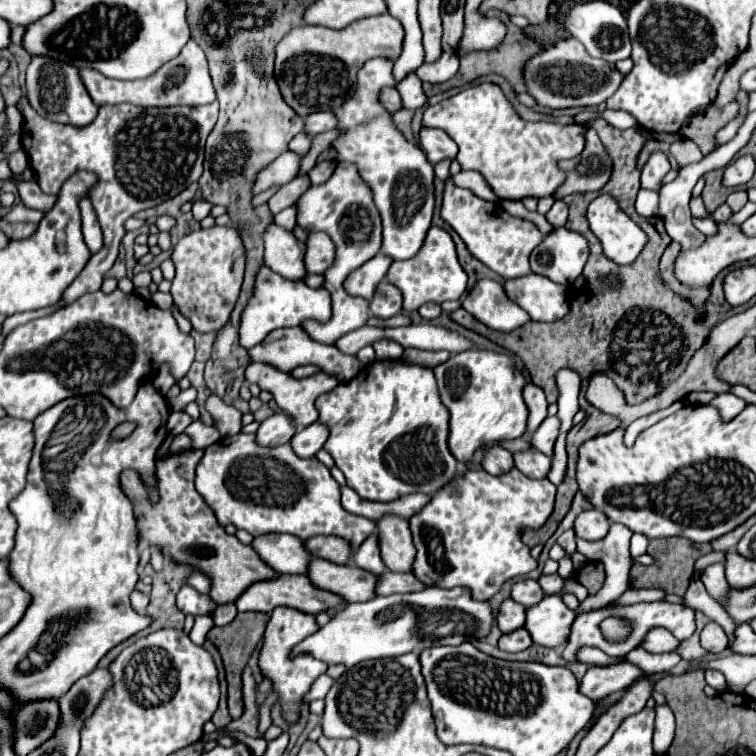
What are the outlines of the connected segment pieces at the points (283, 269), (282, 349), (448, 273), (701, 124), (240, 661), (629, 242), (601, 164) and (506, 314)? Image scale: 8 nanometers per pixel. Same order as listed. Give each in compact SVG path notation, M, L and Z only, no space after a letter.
M271 224L265 240L265 264L287 280L305 280L305 244L299 242L291 232Z
M279 328L277 332L273 332L261 344L257 344L257 346L253 346L249 350L251 360L273 364L275 368L279 368L283 372L291 372L293 368L303 366L303 364L317 364L327 374L339 378L339 382L349 382L361 370L361 362L357 360L357 356L347 356L347 354L339 352L335 346L331 346L331 344L319 344L319 342L315 342L303 328Z
M431 226L425 238L421 252L411 260L393 262L387 272L387 280L395 284L403 294L403 308L417 310L425 302L445 302L445 300L459 300L467 288L467 274L463 272L461 264L457 262L455 244L443 228Z
M729 104L723 110L715 110L715 106L711 106L711 110L707 110L707 114L697 114L695 118L691 118L691 122L687 122L687 126L683 128L681 136L695 140L699 144L701 152L707 156L717 146L715 144L717 130L721 130L737 114L739 114L739 104Z
M243 612L243 614L237 614L231 624L227 624L223 628L213 626L209 630L209 634L207 634L207 638L217 646L219 654L223 658L223 664L225 664L227 688L229 688L229 700L227 700L227 704L229 704L231 718L239 718L241 712L243 712L243 702L241 702L241 672L247 666L247 660L249 660L253 648L261 640L261 634L265 630L267 618L269 618L269 614L263 614L263 612Z
M601 194L589 204L589 226L599 238L603 254L615 264L629 264L645 246L643 230L621 210L613 196Z
M589 128L583 154L571 160L559 160L559 168L567 172L567 182L553 194L555 198L563 198L567 194L597 192L611 178L611 156L605 152L597 132Z
M479 280L461 304L473 318L495 330L515 330L527 324L529 314L511 302L503 286L495 280Z

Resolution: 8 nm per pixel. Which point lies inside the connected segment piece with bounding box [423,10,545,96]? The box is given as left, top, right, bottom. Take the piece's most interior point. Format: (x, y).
(508, 59)

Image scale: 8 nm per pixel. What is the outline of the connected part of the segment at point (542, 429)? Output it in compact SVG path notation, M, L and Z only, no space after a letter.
M547 416L543 420L543 424L537 428L537 432L531 436L531 444L533 448L537 448L539 452L553 456L553 444L559 436L559 418L557 416Z

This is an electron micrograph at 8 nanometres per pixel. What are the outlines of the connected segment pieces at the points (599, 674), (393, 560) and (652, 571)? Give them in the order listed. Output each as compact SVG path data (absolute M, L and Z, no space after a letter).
M627 660L621 664L615 664L615 666L605 666L605 668L591 666L579 684L579 692L583 696L591 698L593 702L597 702L613 692L621 692L633 680L637 680L641 674L643 674L641 668L637 668L635 664L631 664Z
M385 518L377 522L379 548L385 566L391 572L411 572L415 562L415 546L411 542L409 522L401 518Z
M679 536L651 540L647 554L651 554L657 562L655 562L655 566L635 564L631 568L631 584L633 584L633 588L663 588L669 594L683 596L687 592L689 582L691 582L695 560L703 554L709 554L709 552L711 552L711 544L697 544L687 538L679 538Z

